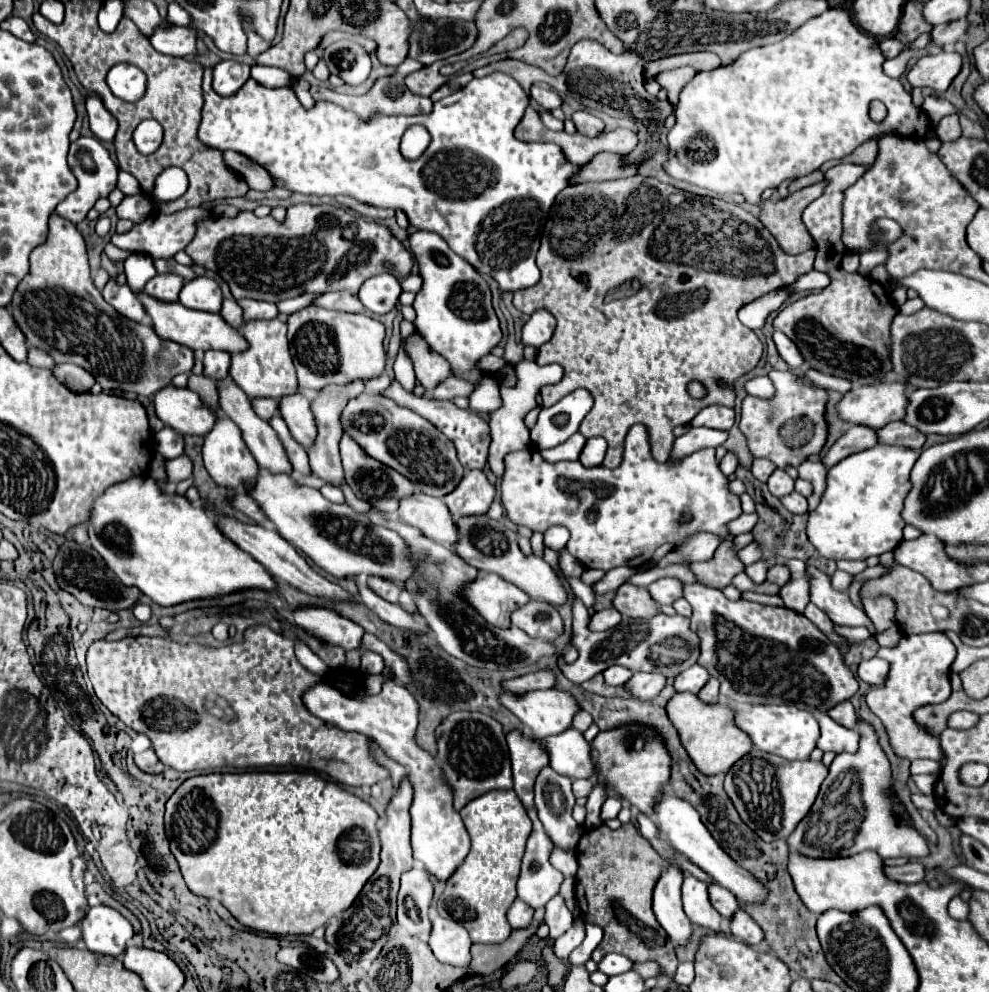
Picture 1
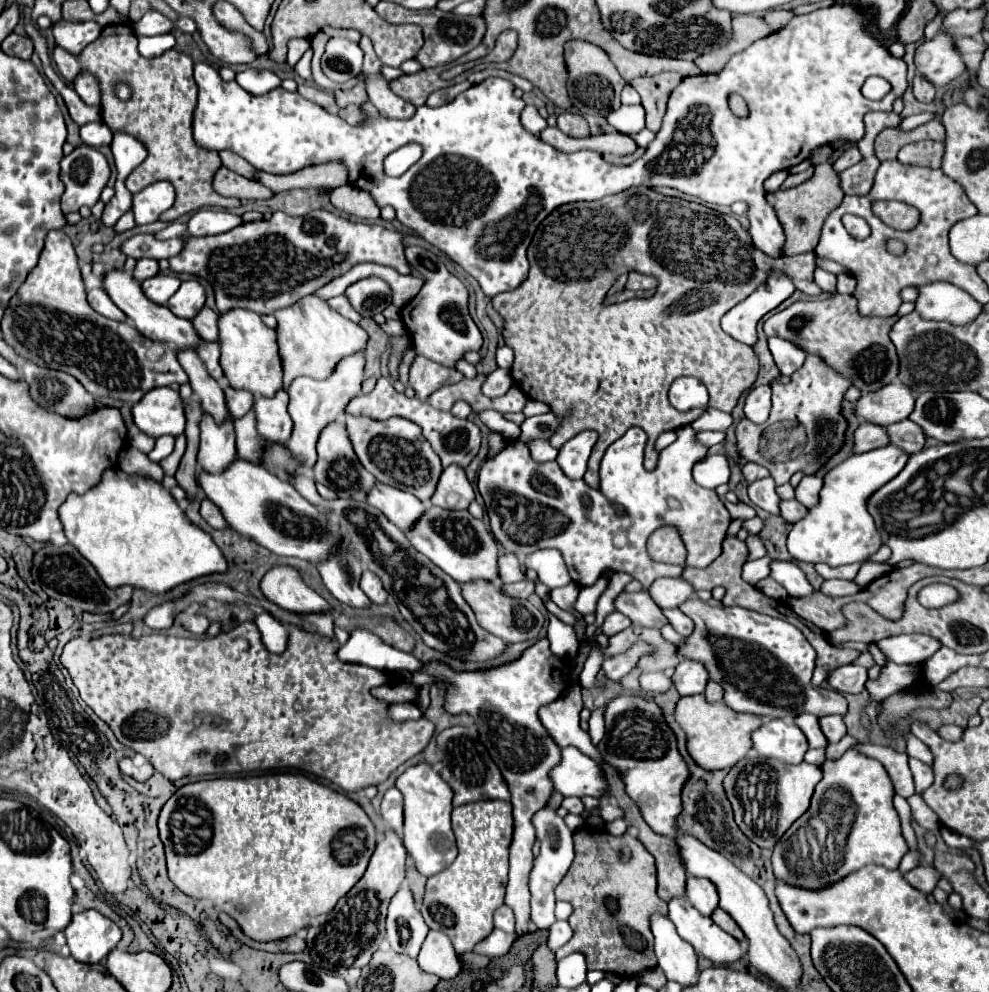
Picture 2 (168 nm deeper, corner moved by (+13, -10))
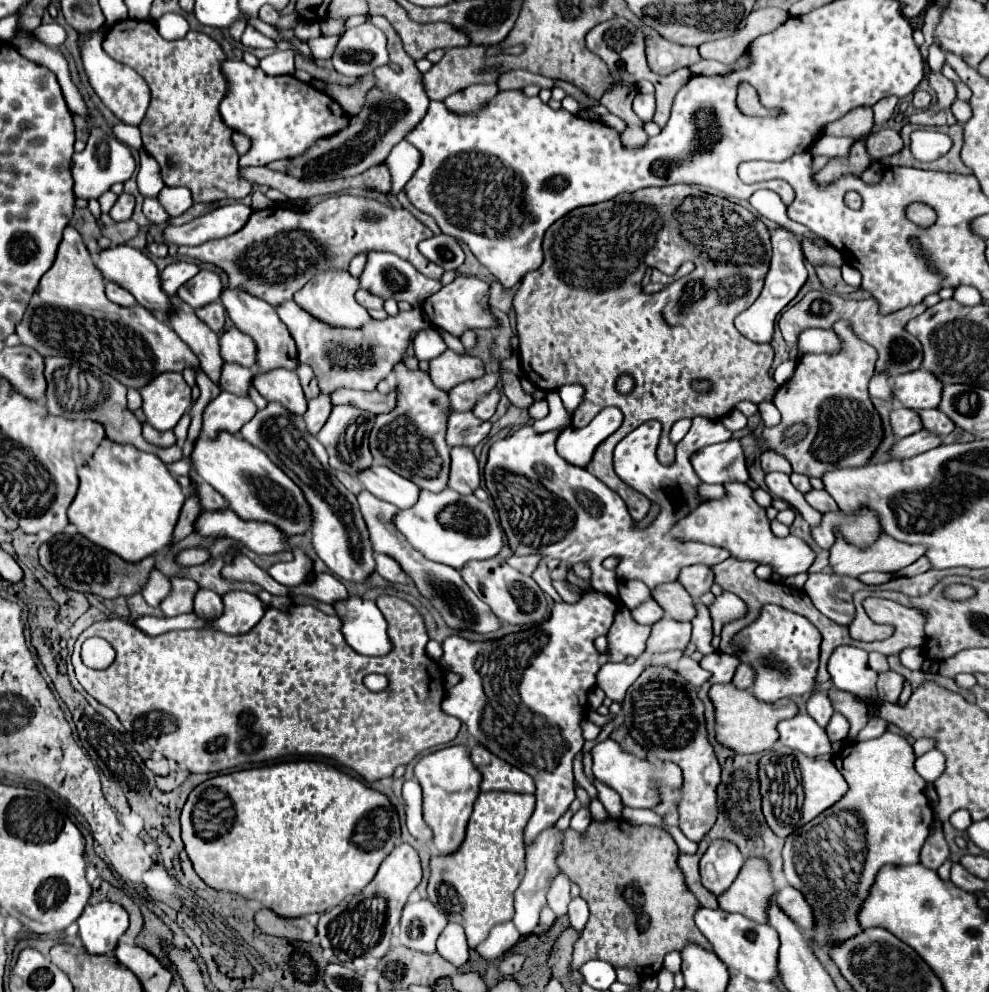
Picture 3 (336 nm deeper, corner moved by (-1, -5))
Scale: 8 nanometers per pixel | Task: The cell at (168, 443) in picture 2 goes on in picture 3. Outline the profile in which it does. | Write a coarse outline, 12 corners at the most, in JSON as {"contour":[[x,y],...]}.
{"contour":[[190,412],[174,426],[178,444],[186,440],[190,426]]}

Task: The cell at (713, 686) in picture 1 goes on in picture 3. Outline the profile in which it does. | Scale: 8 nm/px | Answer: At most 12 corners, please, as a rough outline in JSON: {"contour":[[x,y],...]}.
{"contour":[[740,664],[732,682],[738,688],[754,684],[754,668]]}

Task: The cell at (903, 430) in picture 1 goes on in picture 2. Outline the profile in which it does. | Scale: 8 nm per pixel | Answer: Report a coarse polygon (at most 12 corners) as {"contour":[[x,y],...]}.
{"contour":[[910,419],[886,427],[890,445],[910,455],[926,441]]}

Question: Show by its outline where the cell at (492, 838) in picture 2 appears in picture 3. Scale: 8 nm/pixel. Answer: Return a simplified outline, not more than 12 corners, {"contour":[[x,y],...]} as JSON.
{"contour":[[482,792],[430,858],[428,900],[468,946],[514,916],[532,794]]}

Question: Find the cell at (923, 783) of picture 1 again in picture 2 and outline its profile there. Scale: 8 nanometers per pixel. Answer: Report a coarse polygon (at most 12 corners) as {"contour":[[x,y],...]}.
{"contour":[[906,735],[906,753],[932,767],[930,749],[914,735]]}

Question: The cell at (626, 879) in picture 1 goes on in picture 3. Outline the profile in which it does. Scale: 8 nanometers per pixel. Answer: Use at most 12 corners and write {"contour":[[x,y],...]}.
{"contour":[[658,826],[566,830],[558,866],[590,920],[588,960],[656,976],[704,944]]}

